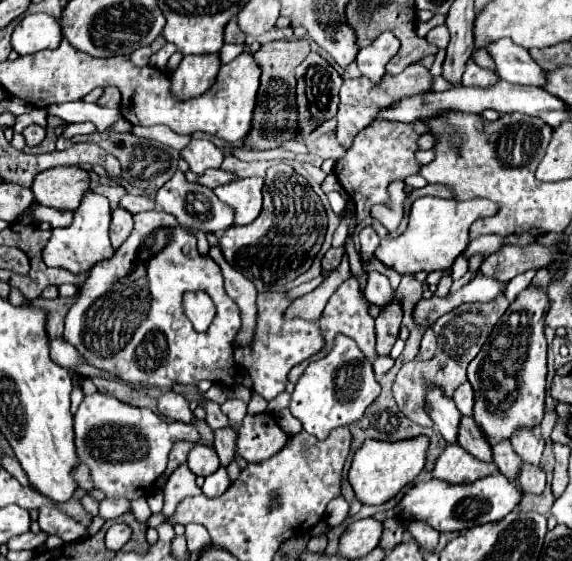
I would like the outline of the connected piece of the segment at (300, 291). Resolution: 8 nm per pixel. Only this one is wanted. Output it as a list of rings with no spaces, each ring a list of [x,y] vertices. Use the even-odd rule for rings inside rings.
[[[323,276],[316,277],[307,283],[303,283],[289,291],[286,292],[287,296],[291,298],[291,300],[303,296],[311,291],[313,291],[316,287],[318,287],[324,280]]]

